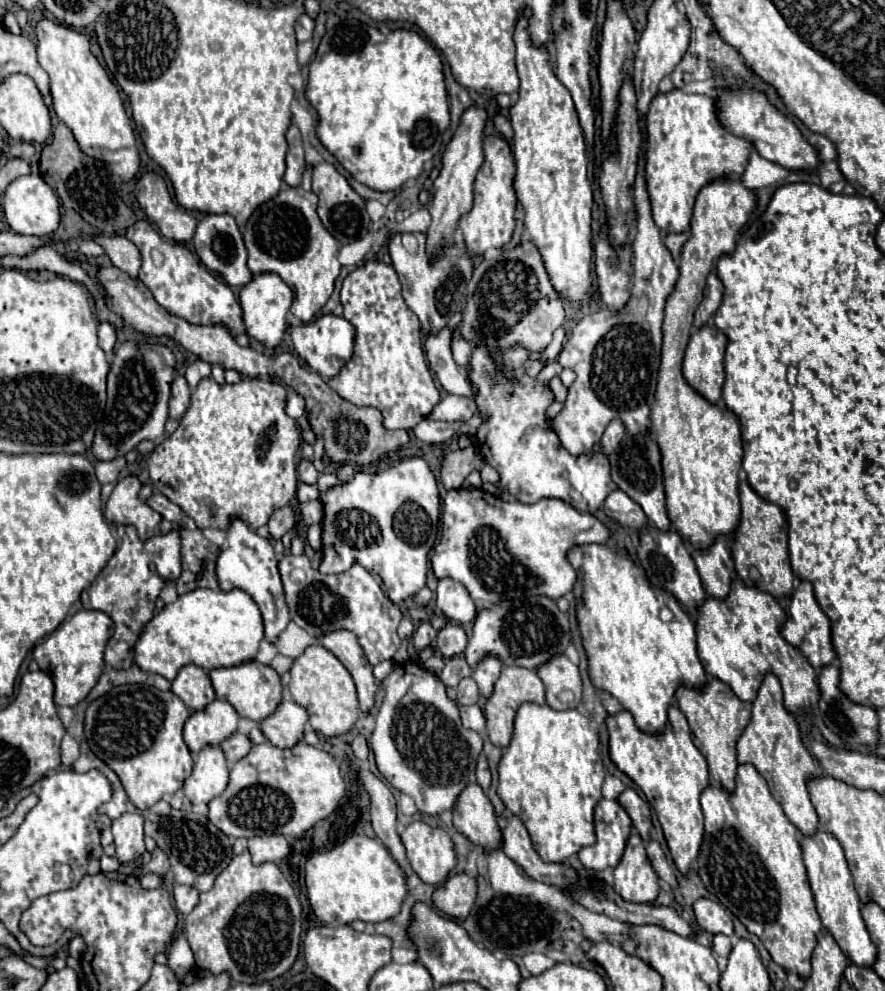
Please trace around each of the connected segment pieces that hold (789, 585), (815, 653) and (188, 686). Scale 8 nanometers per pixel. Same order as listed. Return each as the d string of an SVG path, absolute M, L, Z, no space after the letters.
M747 480L739 482L739 498L741 498L741 520L735 532L729 536L731 540L731 556L735 562L737 576L751 584L747 576L747 568L755 566L761 574L757 586L769 594L777 596L789 596L793 592L793 570L789 564L789 552L787 552L787 518L783 510L767 500L763 500Z
M803 580L795 588L795 592L789 596L789 608L785 610L785 622L781 626L781 636L789 644L801 648L801 652L805 652L805 656L813 664L813 668L821 668L835 658L835 650L831 644L831 622L825 616L825 612L819 608L811 582Z
M187 664L179 670L177 678L173 680L171 690L191 710L205 708L205 704L215 700L215 690L211 686L211 678L209 678L207 670L201 666L195 666L195 664Z

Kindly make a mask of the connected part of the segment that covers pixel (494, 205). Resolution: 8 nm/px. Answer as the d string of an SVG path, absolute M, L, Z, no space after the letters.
M485 136L483 150L485 150L485 162L479 168L477 178L475 178L473 208L467 214L463 214L459 220L467 250L471 254L483 254L489 248L503 248L511 240L511 234L515 228L517 194L513 188L515 164L513 164L511 148L501 136Z

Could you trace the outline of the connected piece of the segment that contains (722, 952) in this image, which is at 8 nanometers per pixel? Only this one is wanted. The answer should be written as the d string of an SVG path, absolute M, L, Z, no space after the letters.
M715 934L715 938L713 938L713 950L715 950L719 956L727 958L729 952L731 952L731 948L733 948L733 942L731 942L729 936L725 936L725 934Z

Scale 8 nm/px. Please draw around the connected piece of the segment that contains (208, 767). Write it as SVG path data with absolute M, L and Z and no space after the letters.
M207 744L195 758L193 772L185 780L183 792L191 804L209 802L219 796L229 780L229 764L219 744Z

